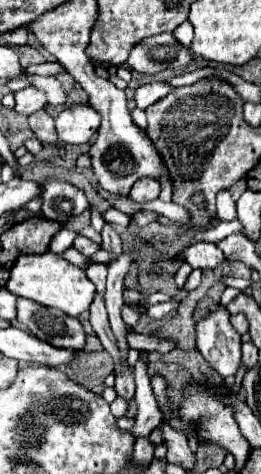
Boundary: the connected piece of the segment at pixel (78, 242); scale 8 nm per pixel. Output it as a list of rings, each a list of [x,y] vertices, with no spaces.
[[[77,234],[75,242],[73,242],[73,248],[75,248],[75,250],[79,250],[81,254],[85,254],[85,256],[93,256],[93,254],[99,250],[99,244],[95,244],[93,240],[89,240],[89,238],[85,238],[85,236]]]

